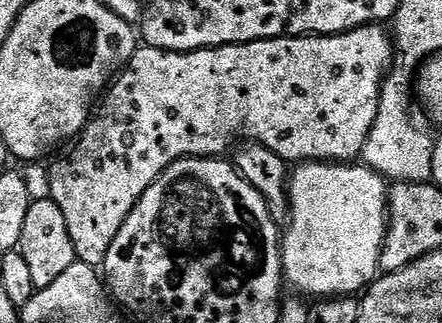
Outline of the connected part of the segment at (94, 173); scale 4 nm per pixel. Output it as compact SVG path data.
M366 24L363 28L353 28L350 32L337 32L334 36L277 36L271 40L257 40L256 42L248 42L247 44L229 44L228 46L220 46L219 48L201 48L195 52L166 52L163 48L139 47L131 58L130 63L118 73L116 79L109 85L108 91L101 97L100 103L96 108L96 115L87 124L85 130L73 141L71 150L67 156L62 156L54 165L49 165L51 194L49 199L56 202L56 206L60 206L60 214L64 214L64 222L68 225L68 238L72 238L72 246L74 247L74 259L77 263L87 264L96 269L101 269L108 258L108 250L112 250L112 242L116 238L116 234L120 234L120 226L128 218L128 214L132 214L132 210L136 206L136 202L140 202L140 198L144 194L144 190L148 190L148 186L152 186L152 182L156 182L156 178L160 178L160 174L164 174L164 170L168 170L168 166L172 166L178 160L185 160L188 156L216 156L221 157L223 154L229 153L235 147L236 141L234 136L238 136L242 132L242 128L246 128L246 132L251 141L256 144L268 146L268 150L272 150L276 154L280 154L280 158L284 158L287 162L354 162L361 157L364 150L364 142L368 142L368 134L372 130L372 126L376 122L376 114L380 106L380 94L382 93L382 81L386 79L386 73L389 72L391 63L394 58L394 41L389 31L385 32L382 24Z

